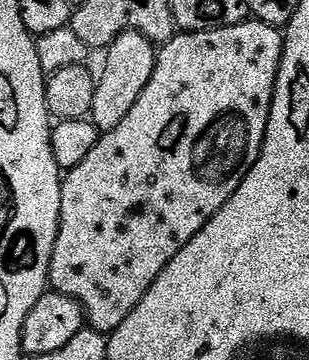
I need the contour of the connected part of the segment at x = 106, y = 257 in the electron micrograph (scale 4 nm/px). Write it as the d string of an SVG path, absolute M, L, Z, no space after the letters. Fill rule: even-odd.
M249 18L238 26L226 26L205 32L185 32L173 36L157 51L154 74L150 82L146 82L146 90L142 90L138 102L130 106L130 114L126 114L126 118L122 118L122 122L118 122L114 130L101 135L94 150L86 154L85 160L78 162L78 166L67 169L60 185L60 225L50 258L48 282L51 291L66 294L82 305L87 323L95 331L110 334L118 326L122 326L126 318L130 318L130 310L134 310L134 306L142 302L146 290L154 286L158 274L166 270L174 254L178 254L178 250L182 250L182 246L186 246L186 242L190 242L190 238L194 238L194 234L198 234L198 230L202 230L202 226L206 226L206 222L210 222L210 218L214 218L214 214L218 214L218 210L226 206L234 190L238 190L242 178L246 178L254 162L258 162L272 109L280 60L283 56L284 38L281 29L272 28L255 18Z

